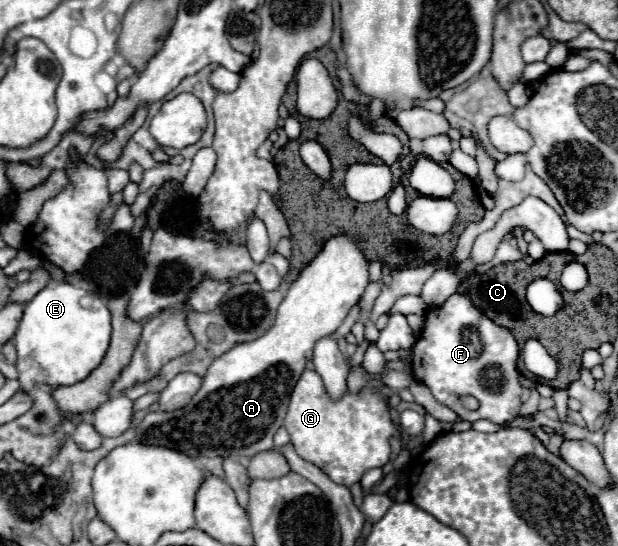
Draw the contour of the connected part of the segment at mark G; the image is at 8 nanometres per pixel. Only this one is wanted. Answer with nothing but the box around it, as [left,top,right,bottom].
[284,370,394,486]

